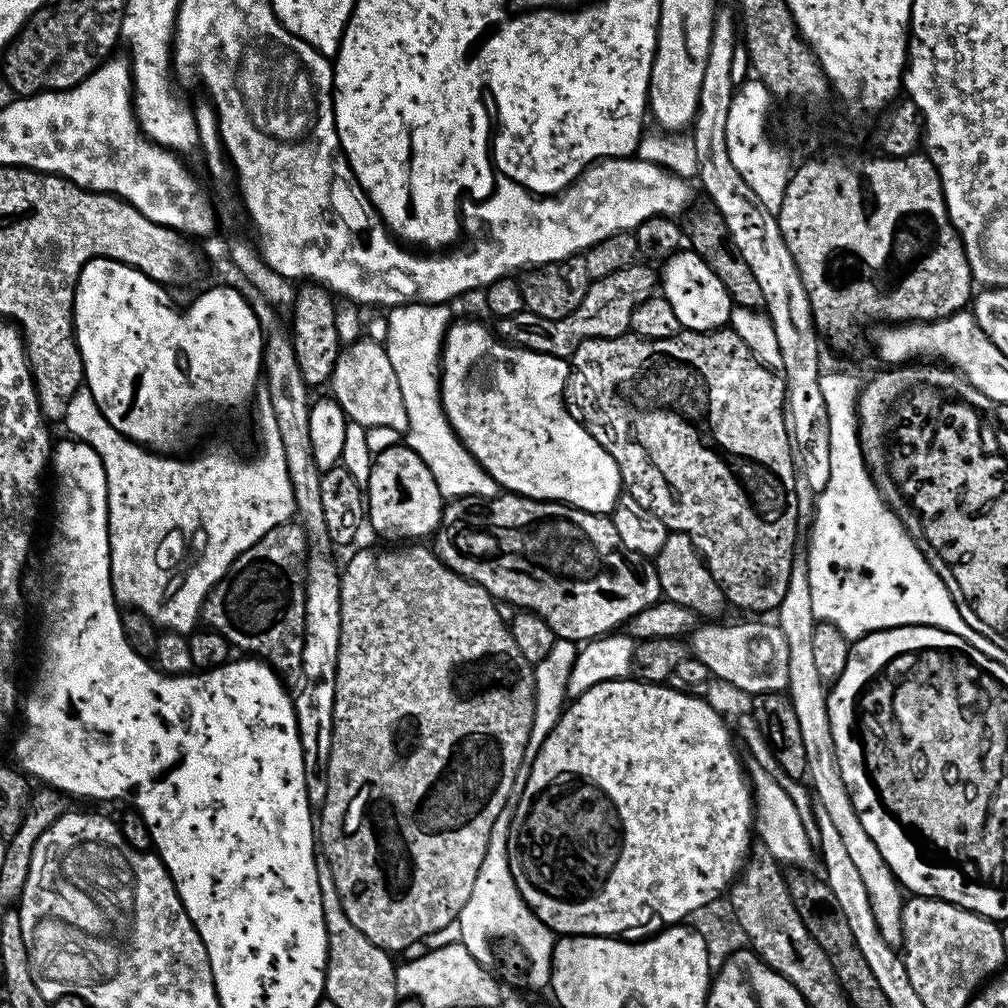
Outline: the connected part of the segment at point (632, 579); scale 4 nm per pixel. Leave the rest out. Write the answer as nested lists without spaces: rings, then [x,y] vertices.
[[[497,494],[487,501],[488,509],[484,513],[476,512],[472,516],[472,525],[456,524],[452,528],[452,520],[448,514],[441,515],[440,526],[434,533],[436,540],[435,555],[446,567],[460,576],[466,577],[474,584],[480,585],[487,590],[489,596],[499,598],[504,596],[508,604],[517,604],[515,607],[520,610],[527,610],[539,615],[548,623],[550,630],[557,640],[573,640],[575,642],[593,641],[597,637],[605,637],[615,633],[621,626],[627,625],[633,616],[637,616],[642,610],[646,610],[650,605],[657,603],[661,599],[659,579],[656,577],[655,567],[648,566],[641,578],[630,565],[624,561],[625,553],[618,547],[617,536],[615,532],[615,522],[611,515],[597,514],[594,512],[584,512],[580,508],[567,506],[561,502],[549,502],[546,500],[531,500],[521,498],[515,494]]]

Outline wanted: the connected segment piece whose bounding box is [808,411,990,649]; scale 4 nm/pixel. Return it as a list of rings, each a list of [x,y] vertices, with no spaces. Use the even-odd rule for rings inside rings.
[[[829,411],[826,416],[826,427],[827,432],[832,436],[832,484],[828,484],[828,492],[823,492],[824,500],[814,500],[816,517],[812,520],[812,537],[808,540],[808,596],[812,599],[810,609],[813,617],[833,624],[847,638],[867,636],[870,632],[881,632],[883,628],[901,628],[907,624],[925,624],[931,628],[941,628],[950,634],[958,634],[976,648],[987,649],[990,641],[981,632],[973,630],[962,618],[962,614],[958,614],[958,606],[954,602],[954,598],[950,598],[950,590],[946,590],[942,578],[938,578],[938,574],[928,565],[928,559],[916,547],[912,537],[904,531],[900,521],[896,519],[888,505],[884,503],[880,493],[877,492],[876,486],[868,474],[868,469],[864,467],[864,454],[860,451],[860,437],[852,440],[852,431],[854,428],[853,413],[851,416],[848,412]],[[832,488],[863,488],[864,492],[832,492]]]

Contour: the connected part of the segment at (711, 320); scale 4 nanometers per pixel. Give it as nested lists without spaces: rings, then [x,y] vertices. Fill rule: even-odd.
[[[681,250],[664,261],[658,284],[664,300],[670,302],[670,310],[674,310],[674,318],[678,318],[681,329],[710,332],[729,323],[729,316],[734,309],[732,295],[728,293],[726,286],[722,286],[718,274],[714,274],[714,270],[710,270],[708,263],[696,252]]]

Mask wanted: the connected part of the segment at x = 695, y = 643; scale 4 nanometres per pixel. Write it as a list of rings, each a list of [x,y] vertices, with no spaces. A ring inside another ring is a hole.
[[[748,619],[752,620],[744,620],[741,624],[701,623],[690,636],[691,655],[701,660],[713,677],[718,676],[740,692],[752,692],[753,697],[760,696],[764,692],[784,692],[788,681],[788,653],[785,640],[775,623],[759,624],[756,621],[759,619]]]

